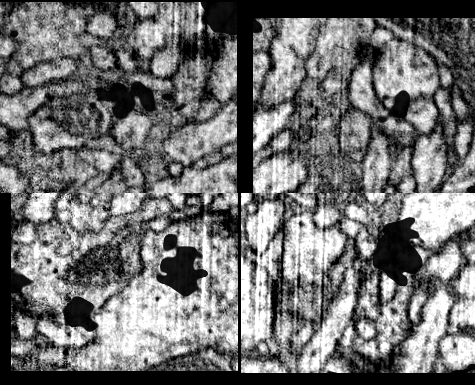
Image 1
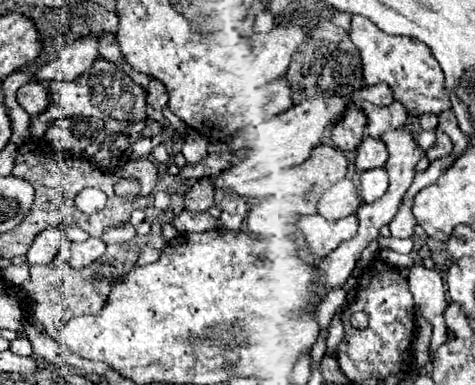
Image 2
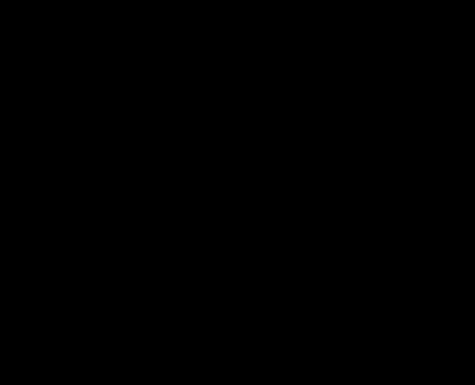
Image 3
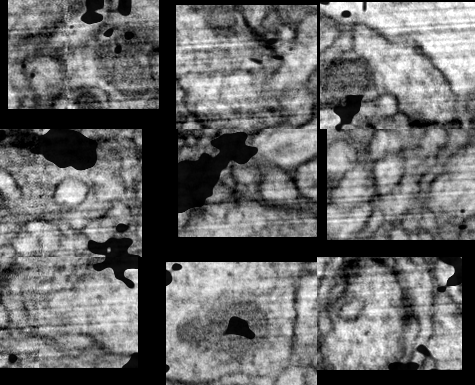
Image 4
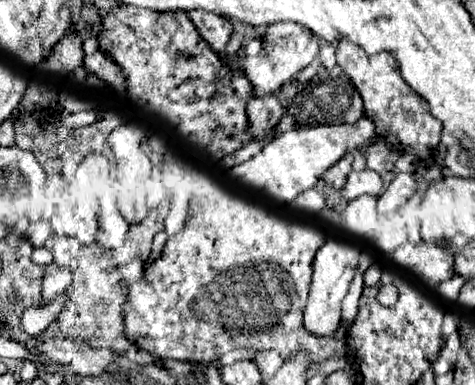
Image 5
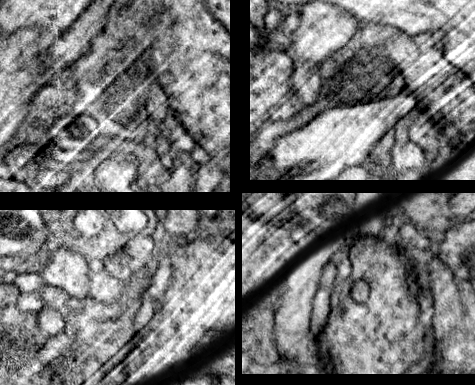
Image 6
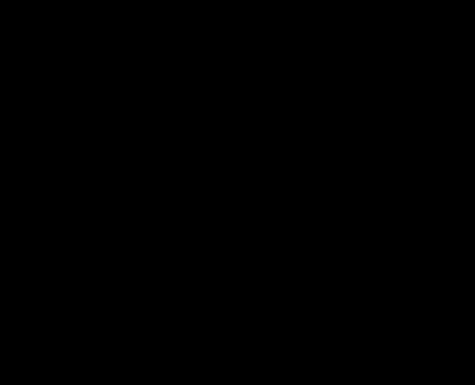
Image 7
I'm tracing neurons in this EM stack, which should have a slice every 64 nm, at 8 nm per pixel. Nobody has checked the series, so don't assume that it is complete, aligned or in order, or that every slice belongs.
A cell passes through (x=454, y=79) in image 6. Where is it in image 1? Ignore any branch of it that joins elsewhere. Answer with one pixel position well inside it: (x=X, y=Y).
(x=401, y=72)

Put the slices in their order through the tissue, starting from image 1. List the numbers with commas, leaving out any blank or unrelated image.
1, 2, 4, 5, 6

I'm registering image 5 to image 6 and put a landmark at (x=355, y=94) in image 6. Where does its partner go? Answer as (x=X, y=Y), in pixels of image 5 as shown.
(x=315, y=115)

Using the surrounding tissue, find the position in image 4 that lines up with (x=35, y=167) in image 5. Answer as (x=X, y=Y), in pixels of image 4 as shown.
(x=14, y=189)

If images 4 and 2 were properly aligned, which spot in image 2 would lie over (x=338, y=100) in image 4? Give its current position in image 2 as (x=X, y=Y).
(x=334, y=90)

